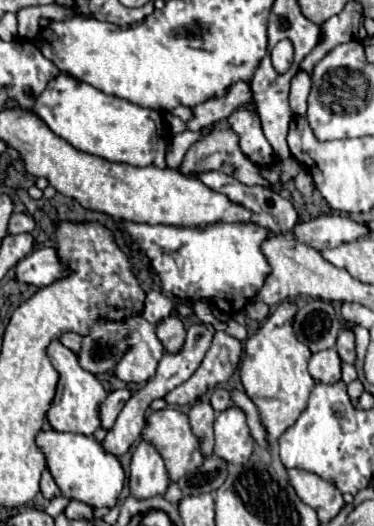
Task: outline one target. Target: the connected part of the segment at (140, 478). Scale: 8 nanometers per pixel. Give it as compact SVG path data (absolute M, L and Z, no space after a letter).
M140 440L130 464L130 492L136 498L152 498L164 494L170 476L160 452L146 440Z

